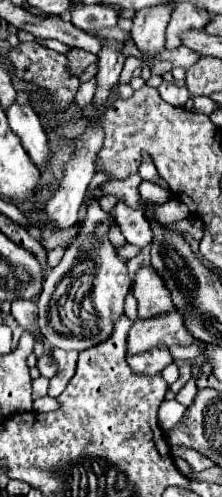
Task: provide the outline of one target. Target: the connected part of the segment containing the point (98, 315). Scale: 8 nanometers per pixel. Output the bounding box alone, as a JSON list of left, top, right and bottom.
[38,202,132,350]

